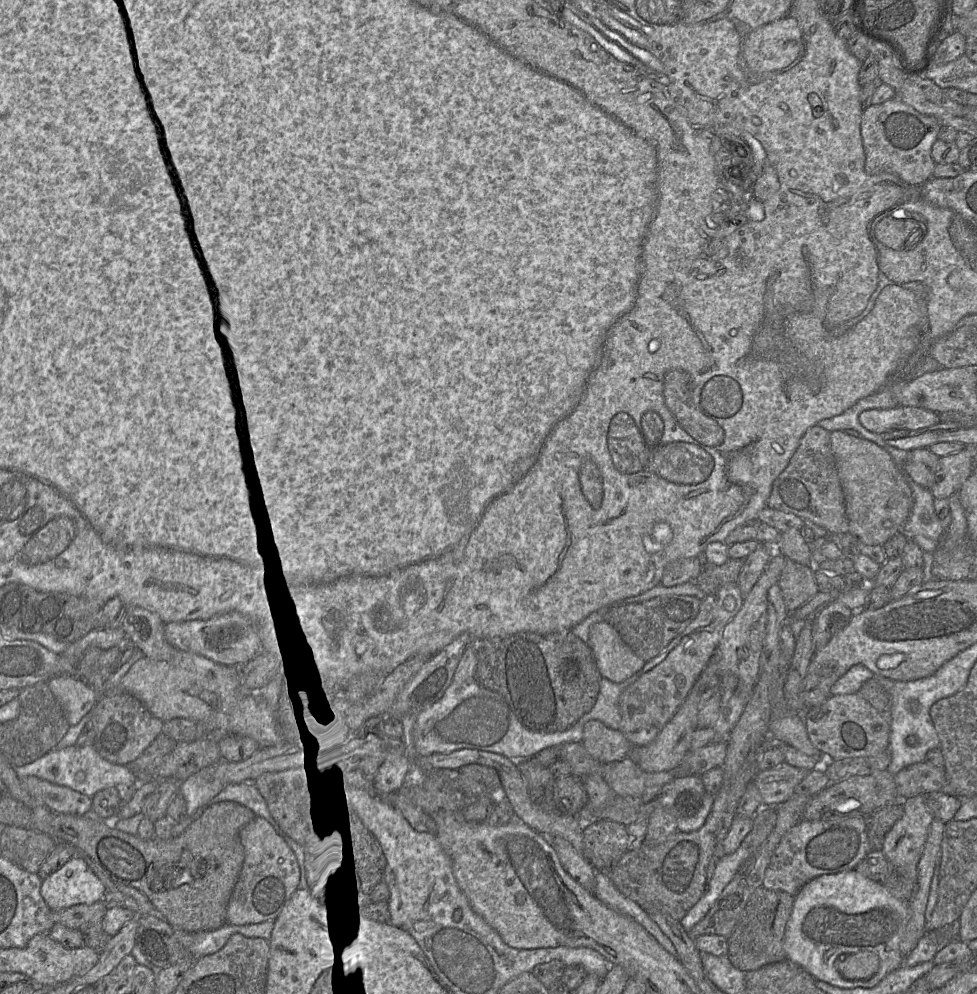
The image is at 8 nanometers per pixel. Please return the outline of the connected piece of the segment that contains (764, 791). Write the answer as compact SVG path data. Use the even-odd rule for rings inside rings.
M782 763L774 768L757 772L752 782L760 792L763 806L778 806L793 796L796 787L808 773L806 769Z

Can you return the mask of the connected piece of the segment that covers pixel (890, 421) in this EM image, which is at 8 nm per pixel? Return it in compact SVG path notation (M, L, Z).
M913 406L865 410L858 420L862 427L878 434L899 429L917 430L943 423L936 412Z

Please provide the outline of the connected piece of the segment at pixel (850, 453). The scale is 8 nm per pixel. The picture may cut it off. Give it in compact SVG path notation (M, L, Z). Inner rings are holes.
M846 431L830 433L830 447L845 497L846 515L849 521L849 533L867 545L884 545L895 533L902 531L911 508L913 495L904 473L883 448L862 437L856 437Z

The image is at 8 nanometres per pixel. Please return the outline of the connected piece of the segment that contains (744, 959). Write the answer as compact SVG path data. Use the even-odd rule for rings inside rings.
M756 888L744 905L740 919L728 937L727 956L738 969L748 972L786 959L783 938L794 897L779 890Z

